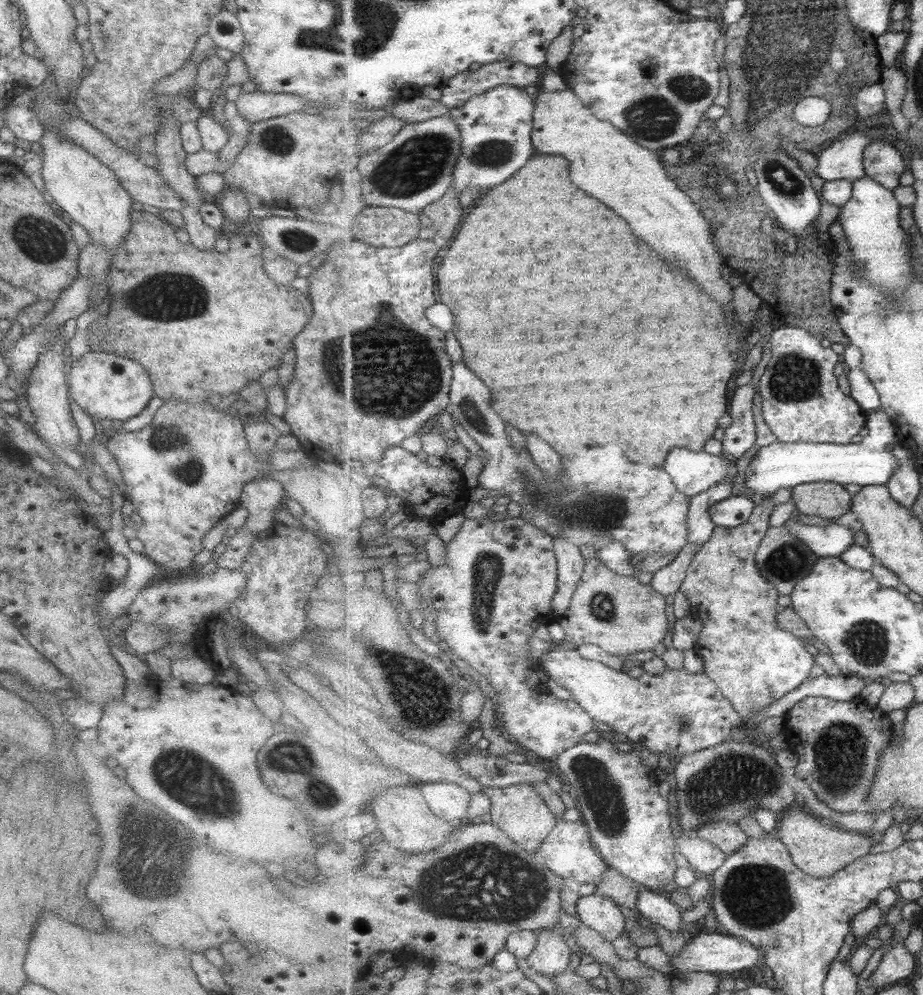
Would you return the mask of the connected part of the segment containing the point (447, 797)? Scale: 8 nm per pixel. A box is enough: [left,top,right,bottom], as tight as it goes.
[421,782,471,823]

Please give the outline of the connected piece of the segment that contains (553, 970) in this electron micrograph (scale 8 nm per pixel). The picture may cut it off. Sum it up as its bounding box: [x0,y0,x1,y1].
[528,928,573,978]

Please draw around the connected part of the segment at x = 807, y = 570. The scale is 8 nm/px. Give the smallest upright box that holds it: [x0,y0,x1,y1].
[756,524,819,595]

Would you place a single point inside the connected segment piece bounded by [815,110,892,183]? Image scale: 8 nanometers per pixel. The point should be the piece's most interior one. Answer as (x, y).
(844, 160)

